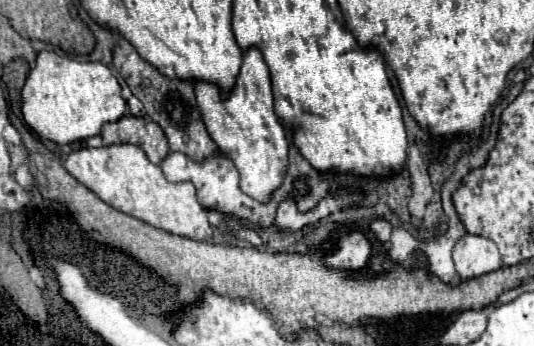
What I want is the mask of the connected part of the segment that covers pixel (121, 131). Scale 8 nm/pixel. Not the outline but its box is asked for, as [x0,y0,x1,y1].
[100,116,170,164]

